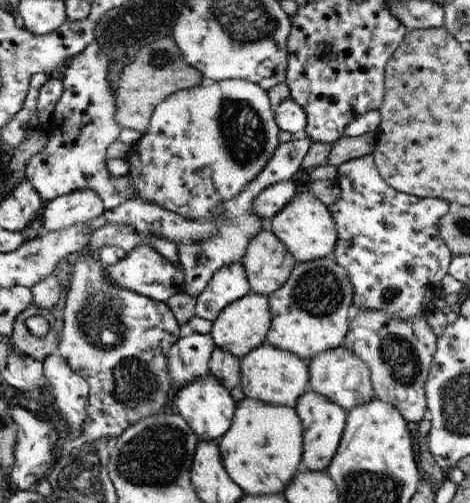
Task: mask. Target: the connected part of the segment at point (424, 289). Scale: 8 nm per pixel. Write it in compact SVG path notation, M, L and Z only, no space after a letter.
M372 155L340 164L336 177L341 194L334 203L328 205L339 232L337 247L332 256L347 269L352 285L355 285L357 310L380 310L402 321L406 321L407 317L431 312L435 307L434 299L442 294L443 280L450 272L451 261L454 259L451 248L443 240L442 231L438 228L439 221L450 210L449 203L396 191L376 168Z

